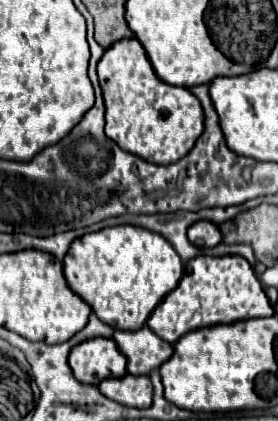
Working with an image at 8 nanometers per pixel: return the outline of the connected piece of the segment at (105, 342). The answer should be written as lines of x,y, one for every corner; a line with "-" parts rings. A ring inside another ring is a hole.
112,338
80,342
70,350
68,364
82,384
98,384
106,376
122,376
126,372
126,356
118,352

